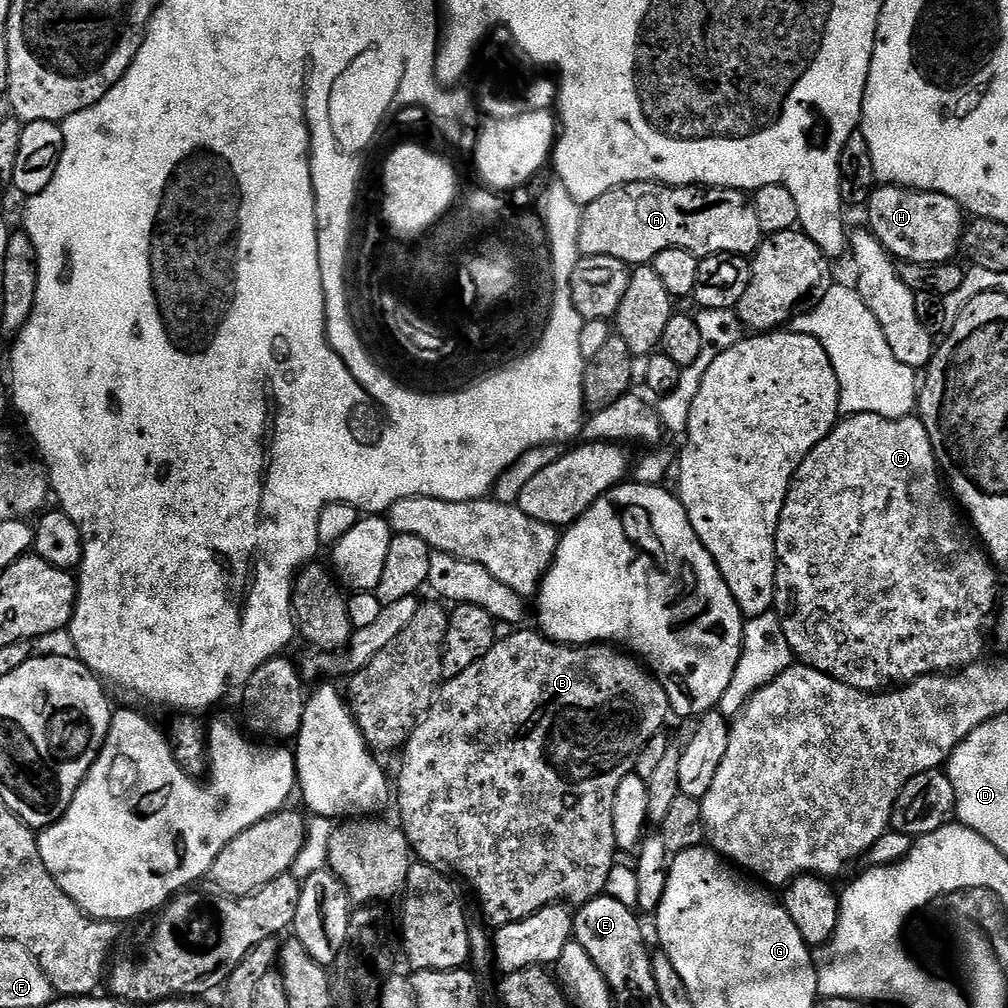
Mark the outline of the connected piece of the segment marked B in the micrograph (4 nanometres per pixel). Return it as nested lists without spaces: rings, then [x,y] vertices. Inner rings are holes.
[[[522,630],[509,631],[512,633],[505,640],[504,637],[497,639],[494,647],[478,658],[474,666],[462,670],[462,674],[447,677],[441,683],[431,708],[416,725],[402,749],[404,761],[400,764],[400,777],[394,780],[394,804],[400,807],[398,824],[403,828],[413,853],[425,864],[461,872],[468,879],[469,886],[476,891],[481,914],[489,920],[489,925],[496,928],[519,924],[551,904],[567,902],[579,906],[590,902],[595,896],[605,895],[610,870],[618,863],[614,830],[614,802],[618,785],[622,778],[633,775],[638,754],[642,754],[646,742],[650,742],[654,734],[662,731],[665,727],[663,724],[670,717],[666,690],[655,675],[627,651],[604,642],[587,646],[557,644],[539,630],[518,631]]]

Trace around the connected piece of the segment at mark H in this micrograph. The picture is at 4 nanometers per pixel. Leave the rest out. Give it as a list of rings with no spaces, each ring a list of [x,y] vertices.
[[[879,185],[873,189],[866,211],[869,231],[897,261],[944,264],[953,261],[961,249],[966,216],[960,204],[945,195],[919,192],[900,185]]]

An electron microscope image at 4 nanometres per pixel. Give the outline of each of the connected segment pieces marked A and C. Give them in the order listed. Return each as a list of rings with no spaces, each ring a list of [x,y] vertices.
[[[634,182],[633,184],[623,184],[606,194],[599,196],[594,202],[583,205],[582,215],[580,217],[580,233],[578,234],[578,246],[581,256],[609,256],[623,260],[629,266],[648,266],[652,259],[662,250],[671,248],[685,248],[694,253],[695,256],[709,256],[710,254],[738,254],[739,256],[751,257],[756,249],[760,247],[762,233],[758,226],[758,214],[754,214],[754,206],[749,193],[738,188],[710,188],[707,186],[673,186],[670,184],[657,184],[655,182],[647,184],[646,182]]]
[[[878,414],[844,416],[832,433],[818,442],[818,446],[814,446],[814,450],[810,450],[808,457],[798,466],[788,488],[788,497],[782,506],[776,531],[776,587],[782,593],[782,604],[784,600],[784,608],[788,611],[788,617],[785,615],[782,623],[793,657],[803,667],[816,668],[846,686],[857,688],[859,692],[874,693],[893,686],[903,686],[919,676],[948,674],[967,664],[977,663],[984,652],[984,627],[987,624],[989,627],[998,608],[998,569],[988,557],[984,545],[974,535],[973,529],[967,523],[960,524],[959,515],[961,513],[953,497],[942,483],[942,473],[936,462],[930,434],[926,434],[926,426],[919,418],[911,415],[891,420]]]

